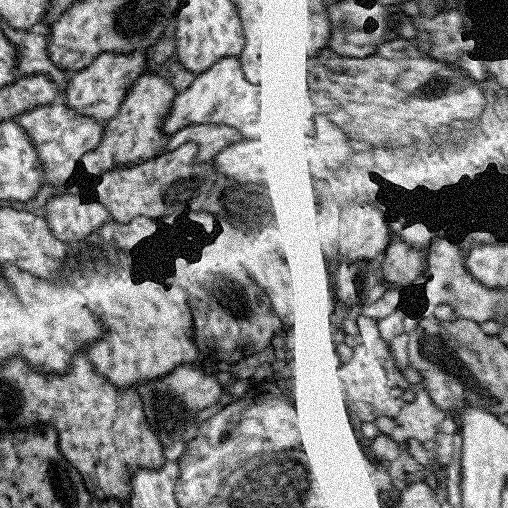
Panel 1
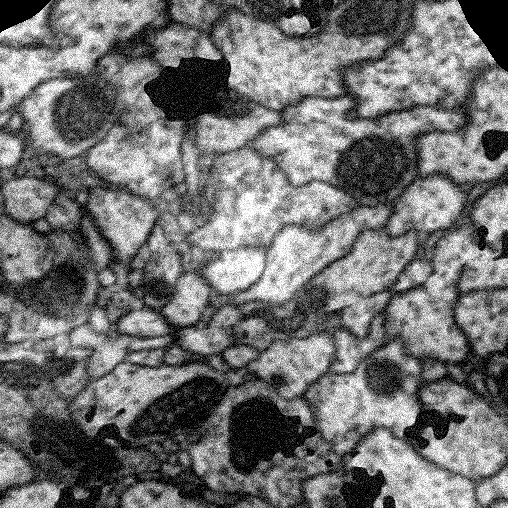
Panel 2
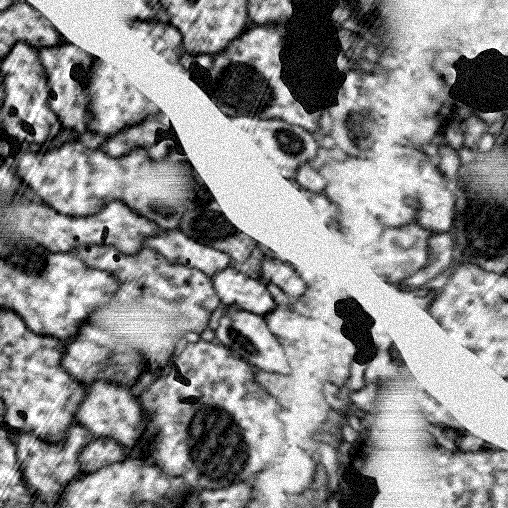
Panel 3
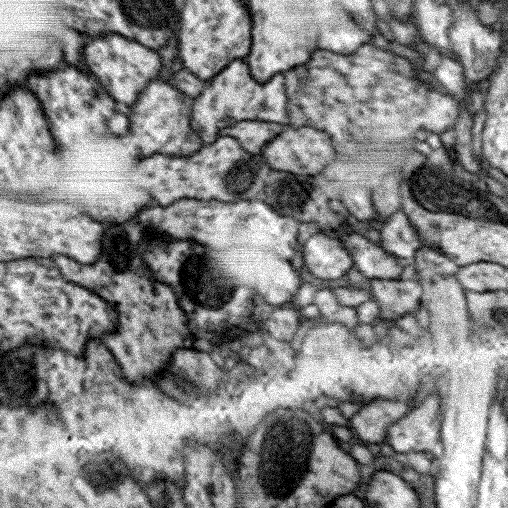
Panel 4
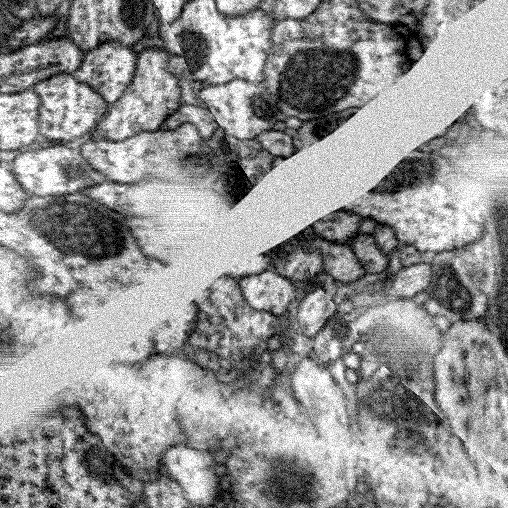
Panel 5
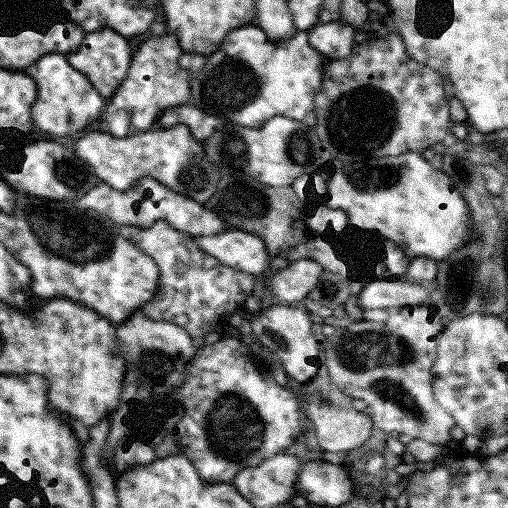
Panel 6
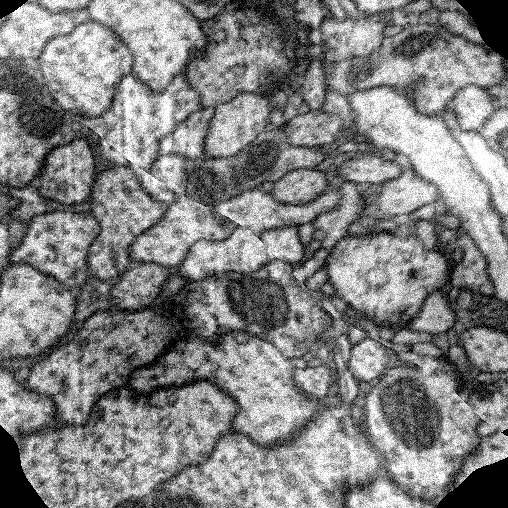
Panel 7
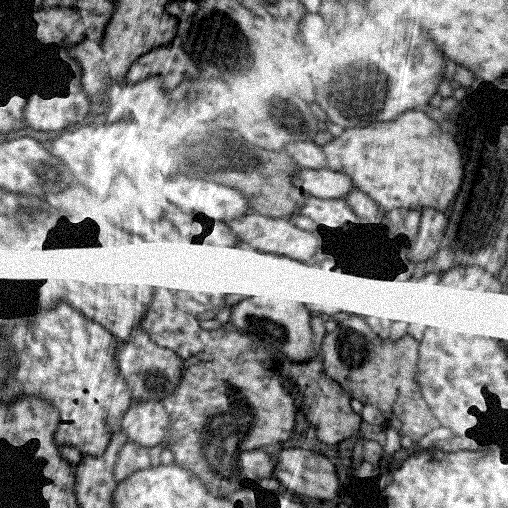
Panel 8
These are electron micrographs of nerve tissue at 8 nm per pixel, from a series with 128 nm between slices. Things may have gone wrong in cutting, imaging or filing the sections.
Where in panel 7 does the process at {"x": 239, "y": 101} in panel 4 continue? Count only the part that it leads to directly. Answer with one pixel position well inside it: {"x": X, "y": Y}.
{"x": 137, "y": 121}

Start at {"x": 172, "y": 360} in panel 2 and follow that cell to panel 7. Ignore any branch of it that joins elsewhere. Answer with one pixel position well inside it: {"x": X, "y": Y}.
{"x": 314, "y": 86}

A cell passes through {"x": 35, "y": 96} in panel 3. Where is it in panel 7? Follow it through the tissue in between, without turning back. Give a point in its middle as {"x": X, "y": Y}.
{"x": 58, "y": 243}

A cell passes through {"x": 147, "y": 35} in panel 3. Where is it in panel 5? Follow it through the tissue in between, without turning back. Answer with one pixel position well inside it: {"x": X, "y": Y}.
{"x": 153, "y": 93}

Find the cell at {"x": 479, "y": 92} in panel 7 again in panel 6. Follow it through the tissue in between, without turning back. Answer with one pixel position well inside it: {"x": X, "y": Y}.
{"x": 377, "y": 296}

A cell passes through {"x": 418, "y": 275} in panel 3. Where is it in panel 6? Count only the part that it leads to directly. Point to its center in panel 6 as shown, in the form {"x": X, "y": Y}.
{"x": 423, "y": 269}

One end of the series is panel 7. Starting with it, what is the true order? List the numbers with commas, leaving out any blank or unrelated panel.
7, 4, 1, 2, 5, 6, 8, 3

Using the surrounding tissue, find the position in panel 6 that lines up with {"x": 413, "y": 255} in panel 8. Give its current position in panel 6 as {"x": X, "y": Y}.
{"x": 408, "y": 289}

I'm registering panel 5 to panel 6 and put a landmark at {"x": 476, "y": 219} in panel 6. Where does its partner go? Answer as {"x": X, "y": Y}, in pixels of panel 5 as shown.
{"x": 468, "y": 204}

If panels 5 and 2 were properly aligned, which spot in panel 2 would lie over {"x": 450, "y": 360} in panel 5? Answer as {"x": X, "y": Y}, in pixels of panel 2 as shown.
{"x": 14, "y": 325}

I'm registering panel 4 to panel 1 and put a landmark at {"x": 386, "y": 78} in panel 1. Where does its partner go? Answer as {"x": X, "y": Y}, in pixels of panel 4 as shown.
{"x": 360, "y": 75}

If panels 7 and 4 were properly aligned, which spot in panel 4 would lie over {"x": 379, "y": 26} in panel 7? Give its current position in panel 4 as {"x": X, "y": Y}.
{"x": 480, "y": 176}

